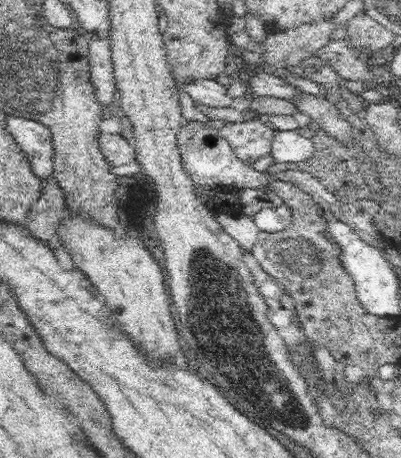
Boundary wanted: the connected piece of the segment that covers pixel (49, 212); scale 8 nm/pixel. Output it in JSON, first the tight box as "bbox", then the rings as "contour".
{"bbox":[25,175,68,249],"contour":[[[52,175],[45,178],[42,185],[40,197],[33,203],[25,225],[30,235],[56,249],[63,245],[58,241],[61,237],[58,237],[57,227],[68,214],[67,204],[60,184],[54,181]]]}

